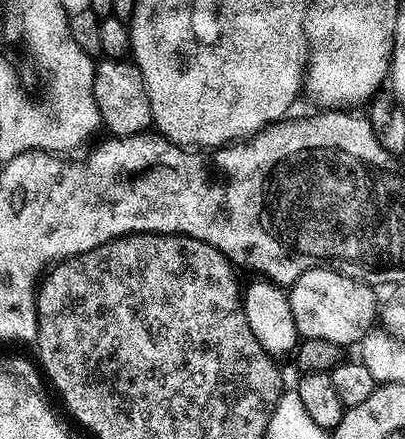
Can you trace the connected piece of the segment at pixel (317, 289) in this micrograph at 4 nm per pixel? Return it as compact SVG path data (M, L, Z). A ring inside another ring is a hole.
M310 268L305 274L301 274L290 285L291 309L293 310L293 322L297 322L297 330L303 338L325 338L329 342L337 342L344 346L358 345L368 332L372 331L377 320L377 300L375 304L376 289L370 284L364 284L362 280L354 280L352 276L346 276L344 272L336 272L334 268Z

